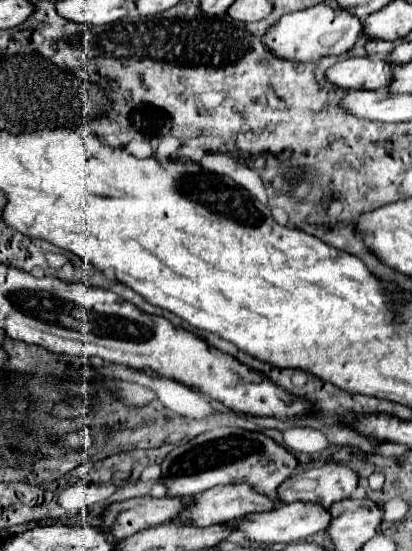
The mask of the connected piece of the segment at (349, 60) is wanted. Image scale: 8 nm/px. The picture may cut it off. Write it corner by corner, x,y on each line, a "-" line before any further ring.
346,57
326,71
326,81
348,89
380,89
392,79
392,65
386,61
372,61
368,57

